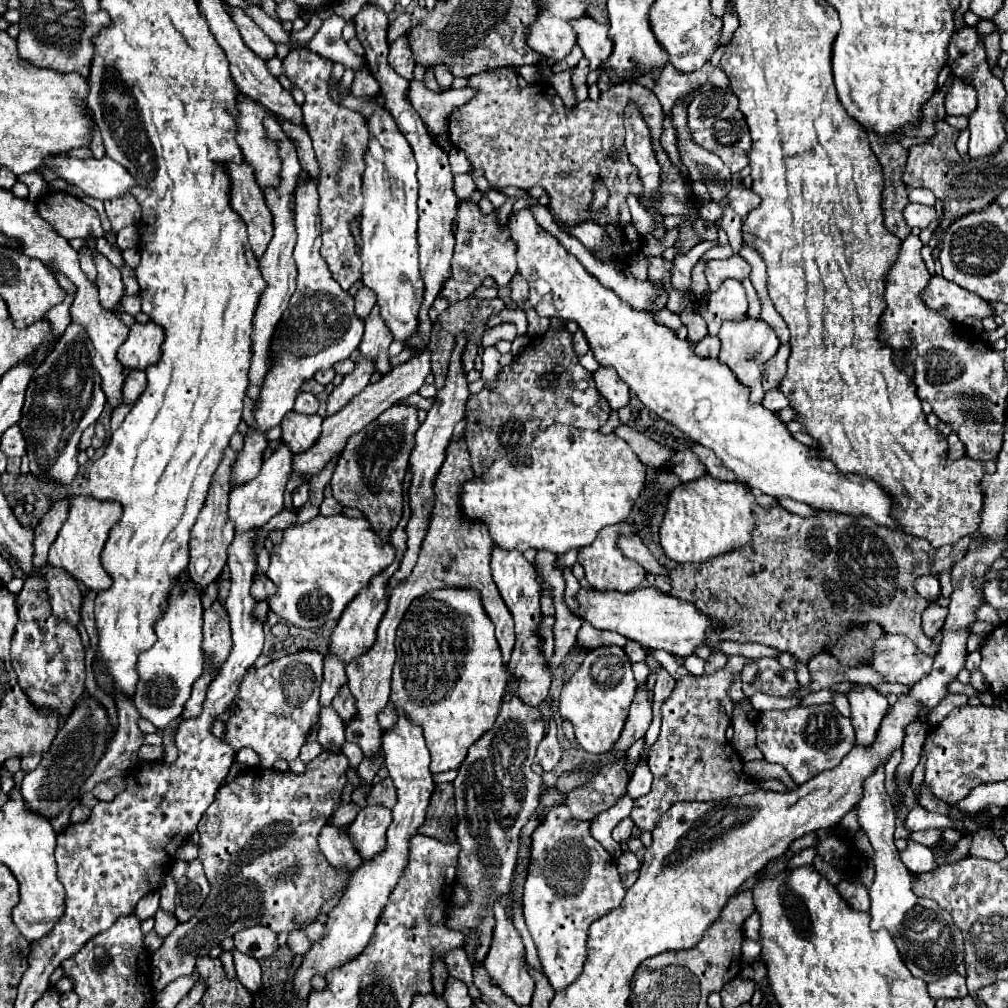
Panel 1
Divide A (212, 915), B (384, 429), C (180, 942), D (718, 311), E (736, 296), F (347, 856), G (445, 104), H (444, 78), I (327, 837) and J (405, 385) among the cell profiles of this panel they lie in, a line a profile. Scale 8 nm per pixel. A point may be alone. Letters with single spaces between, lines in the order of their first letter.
A C
B
D E
F I
G
H
J

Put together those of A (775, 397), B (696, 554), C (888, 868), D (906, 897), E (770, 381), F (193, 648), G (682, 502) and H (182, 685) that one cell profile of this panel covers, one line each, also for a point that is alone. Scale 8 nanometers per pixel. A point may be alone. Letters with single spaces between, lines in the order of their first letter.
A
B G
C D
E
F H

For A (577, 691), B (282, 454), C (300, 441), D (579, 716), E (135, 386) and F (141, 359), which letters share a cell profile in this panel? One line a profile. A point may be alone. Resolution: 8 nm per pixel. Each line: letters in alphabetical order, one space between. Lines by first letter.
A D
B
C
E
F

